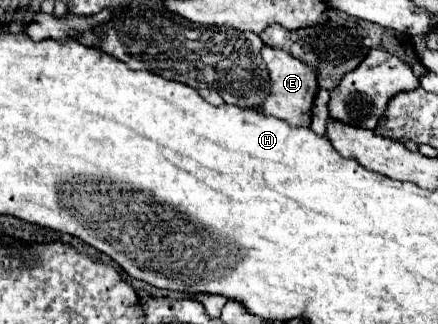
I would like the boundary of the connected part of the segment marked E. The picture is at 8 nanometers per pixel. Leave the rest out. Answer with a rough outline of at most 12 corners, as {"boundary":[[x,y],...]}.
{"boundary":[[273,47],[261,49],[269,93],[257,109],[295,127],[311,125],[319,91],[313,69]]}

